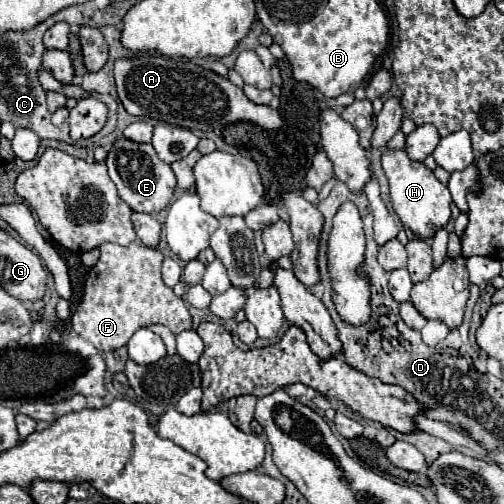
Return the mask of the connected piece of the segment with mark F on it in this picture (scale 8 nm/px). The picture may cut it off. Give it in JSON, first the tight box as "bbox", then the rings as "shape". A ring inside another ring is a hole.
{"bbox":[72,241,192,351],"shape":[[[132,241],[126,247],[102,243],[100,259],[86,277],[82,303],[72,315],[74,333],[90,341],[98,351],[112,351],[124,347],[134,331],[150,323],[162,323],[176,335],[190,329],[192,317],[186,303],[162,281],[162,259],[164,255],[158,249],[150,249],[140,241]]]}

